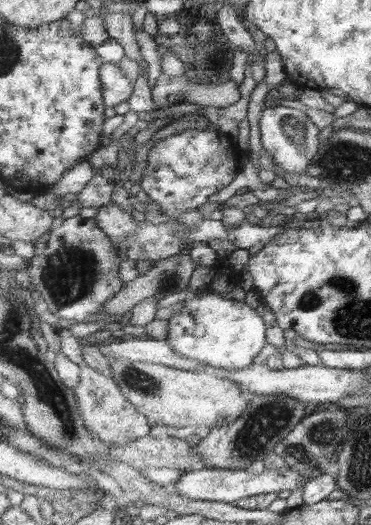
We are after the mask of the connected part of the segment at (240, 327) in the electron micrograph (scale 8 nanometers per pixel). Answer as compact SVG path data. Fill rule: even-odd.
M214 291L188 297L186 307L169 321L170 336L166 341L176 353L198 359L228 371L243 369L255 363L256 356L268 344L266 339L269 325L256 309L246 302L224 298L224 294Z

